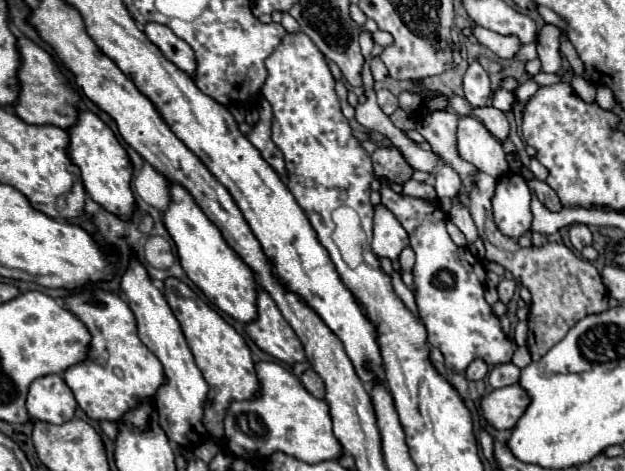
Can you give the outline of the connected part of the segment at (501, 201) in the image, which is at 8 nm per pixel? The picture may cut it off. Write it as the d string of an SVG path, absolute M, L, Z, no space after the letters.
M503 174L497 178L495 194L493 194L493 216L497 228L511 236L519 238L531 228L531 192L523 178L517 174Z

